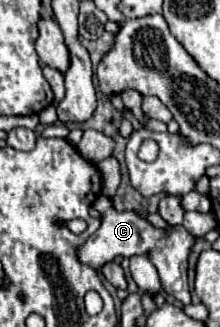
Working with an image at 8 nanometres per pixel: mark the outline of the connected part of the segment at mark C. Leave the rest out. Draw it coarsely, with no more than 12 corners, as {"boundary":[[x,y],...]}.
{"boundary":[[94,201],[100,229],[80,247],[100,269],[116,255],[146,255],[162,289],[191,303],[188,255],[196,237],[156,229],[140,211]]}

